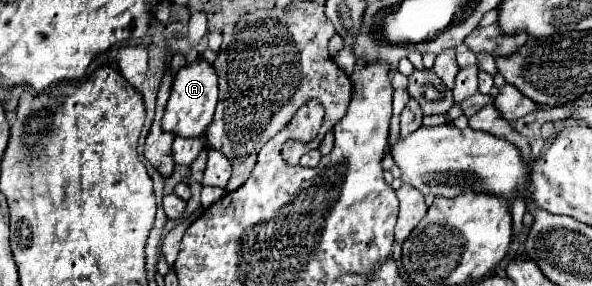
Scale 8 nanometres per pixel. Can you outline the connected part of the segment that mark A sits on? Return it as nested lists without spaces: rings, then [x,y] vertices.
[[[198,59],[186,67],[182,67],[172,83],[170,97],[166,103],[162,129],[166,133],[174,133],[180,137],[202,137],[206,127],[212,123],[214,109],[218,103],[218,77],[210,63],[204,59]]]

